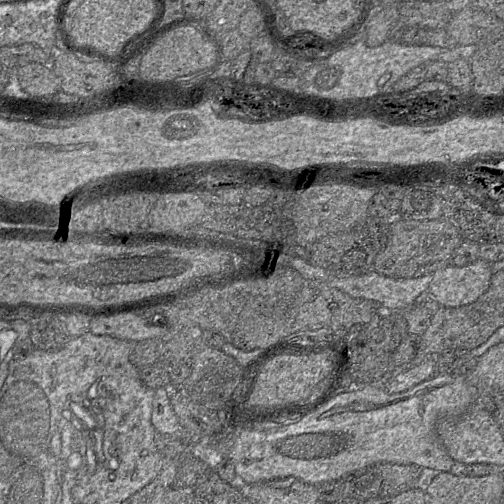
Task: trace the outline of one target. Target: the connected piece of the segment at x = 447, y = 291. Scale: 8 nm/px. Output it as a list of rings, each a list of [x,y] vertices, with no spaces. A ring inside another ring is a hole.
[[[478,258],[463,266],[448,264],[431,275],[428,292],[442,307],[474,302],[489,287],[491,263]]]

